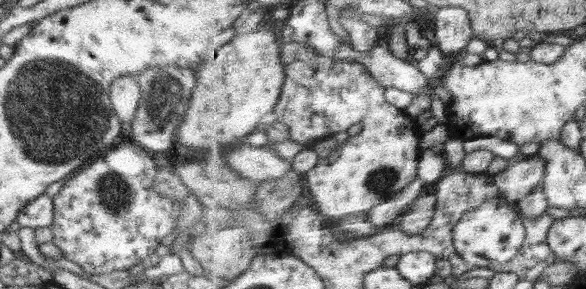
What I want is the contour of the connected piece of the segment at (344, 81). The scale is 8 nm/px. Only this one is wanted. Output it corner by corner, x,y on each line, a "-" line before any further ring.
297,41
283,45
282,49
288,77
274,112
279,121
291,127
292,140
305,146
337,132
345,132
355,124
363,124
361,133
349,137
329,157
320,159
317,166
305,175
308,194
315,197
321,214
326,216
325,223
336,225
348,216
368,213
375,206
395,198
419,178
422,136
425,132
419,127
417,117
409,117
405,109
386,99
387,87
378,82
367,66
360,62
338,61
323,56

